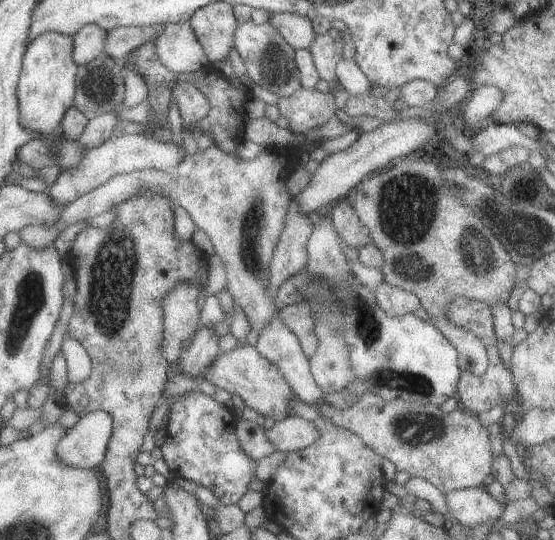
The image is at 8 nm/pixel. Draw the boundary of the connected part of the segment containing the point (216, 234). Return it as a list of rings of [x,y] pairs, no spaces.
[[[212,145],[204,150],[197,149],[192,155],[185,154],[176,165],[164,171],[144,168],[114,175],[96,189],[67,203],[60,209],[56,223],[48,227],[24,226],[17,234],[22,245],[44,249],[50,247],[68,225],[109,211],[112,205],[130,199],[132,195],[152,193],[166,197],[173,209],[184,209],[195,228],[204,231],[214,253],[222,261],[224,288],[230,294],[236,310],[244,313],[250,331],[258,332],[279,308],[276,300],[264,295],[264,285],[268,281],[268,262],[284,227],[284,217],[291,200],[284,186],[283,165],[283,158],[270,154],[266,148],[254,159],[248,159],[224,153]]]

